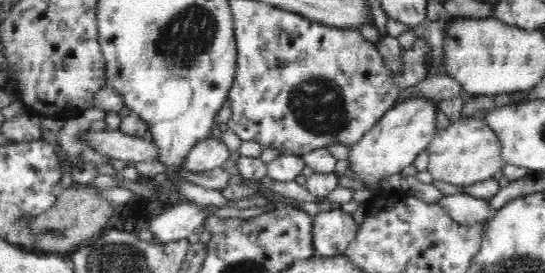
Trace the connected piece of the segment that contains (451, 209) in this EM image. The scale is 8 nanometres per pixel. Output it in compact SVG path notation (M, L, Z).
M466 193L444 195L438 203L454 219L454 222L464 225L485 222L494 213L489 199Z

